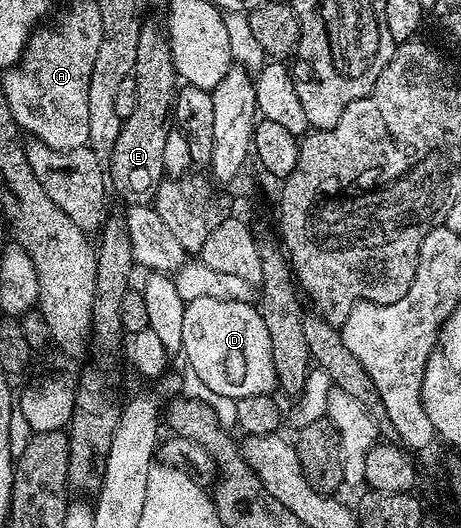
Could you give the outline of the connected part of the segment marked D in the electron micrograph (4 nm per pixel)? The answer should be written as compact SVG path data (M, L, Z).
M191 300L185 304L183 312L183 344L181 345L183 358L189 361L192 377L203 380L211 392L219 392L219 396L228 398L242 398L243 396L259 396L260 394L273 394L278 389L277 377L275 376L275 360L271 360L271 336L267 336L267 324L263 324L263 316L260 309L250 302L236 302L235 300Z

